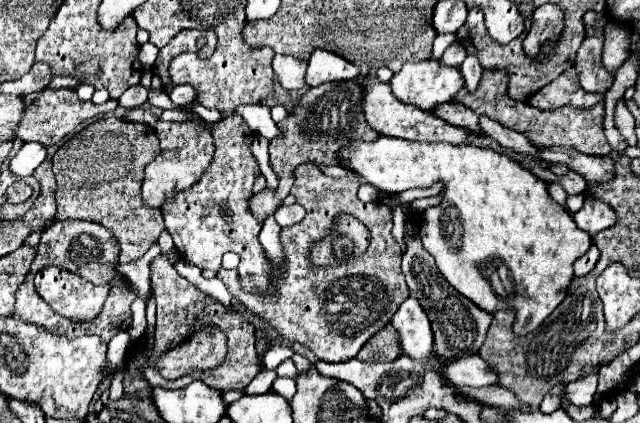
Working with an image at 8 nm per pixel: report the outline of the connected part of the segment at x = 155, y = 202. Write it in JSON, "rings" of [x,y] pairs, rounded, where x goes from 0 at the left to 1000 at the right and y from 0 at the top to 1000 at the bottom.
{"rings":[[[288,260],[291,270],[303,274],[303,284],[288,284],[288,288],[247,288],[241,298],[253,364],[231,388],[225,402],[225,430],[222,430],[222,473],[234,492],[253,492],[253,482],[266,468],[275,463],[278,454],[297,444],[303,430],[309,430],[322,392],[328,392],[328,378],[334,374],[334,322],[328,322],[328,288],[316,284],[309,270],[300,260]]]}

